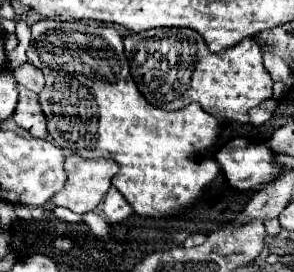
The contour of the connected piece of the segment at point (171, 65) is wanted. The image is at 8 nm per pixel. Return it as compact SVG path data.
M192 29L142 31L124 39L132 79L140 93L154 107L178 111L196 101L206 113L248 125L248 111L272 97L272 77L262 65L262 51L254 39L244 39L236 47L216 55Z

